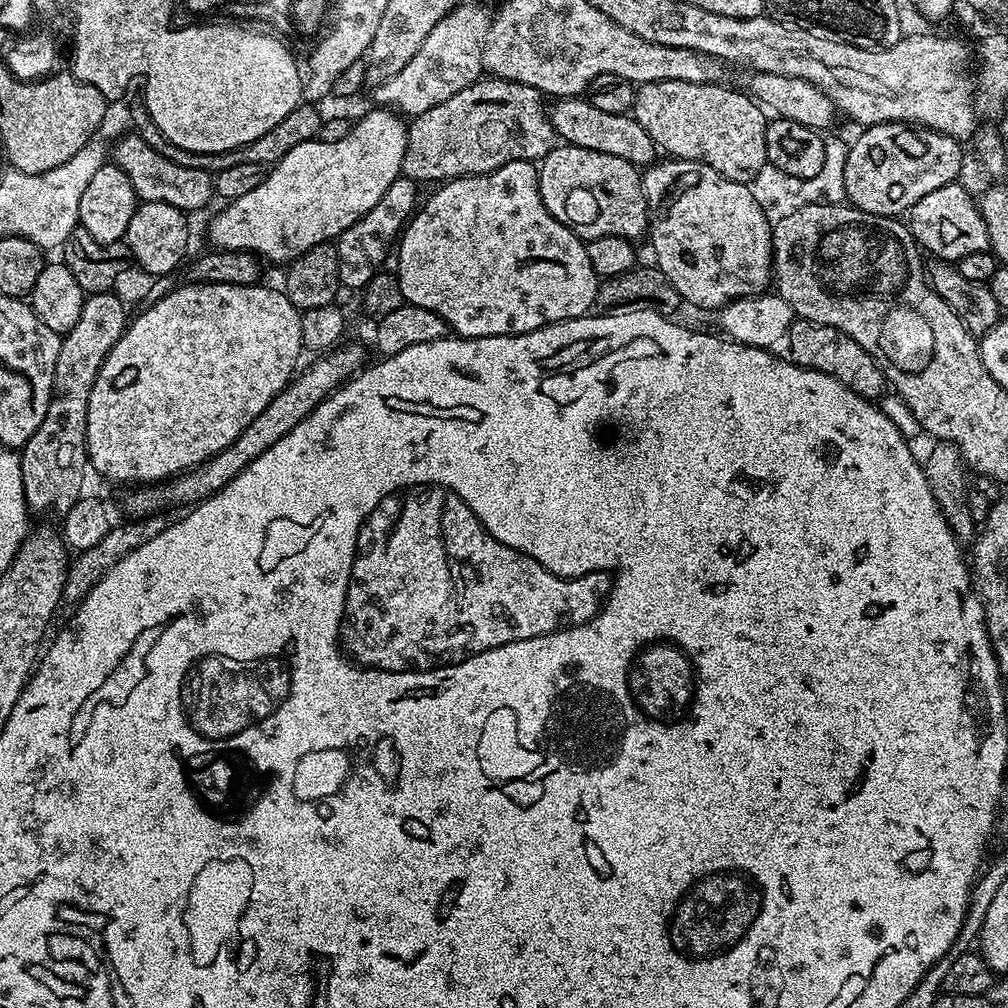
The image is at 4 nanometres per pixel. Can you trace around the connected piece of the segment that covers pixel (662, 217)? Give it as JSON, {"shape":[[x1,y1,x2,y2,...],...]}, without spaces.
{"shape":[[664,158,664,161,662,160,645,167,642,172,644,195,648,197,649,201,656,202,659,196,672,196,669,198,668,204,662,205,657,212,655,209,654,219,650,224,652,252,656,255,656,260,654,260,655,267,660,268,662,274,666,274,666,278,670,278,674,290,678,290,681,301,685,305,693,304,696,308,714,308,714,310,720,310,732,300,744,299,747,296,758,296,760,293,763,293,769,287,770,281,774,276,772,271,772,224,761,206,758,206,758,202,754,200,754,195,751,193,749,185,734,182,730,178,718,174,718,170,714,170,697,160,678,160,675,158]]}

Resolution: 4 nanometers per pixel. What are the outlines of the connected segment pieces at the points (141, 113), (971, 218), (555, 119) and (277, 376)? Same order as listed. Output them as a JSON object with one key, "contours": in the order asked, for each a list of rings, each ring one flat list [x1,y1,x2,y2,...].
{"contours":[[[137,102,132,108,132,124,136,127,133,128,135,135,143,138,146,146,150,146,150,150,158,150,158,154,162,154,162,158,170,158,170,162,178,162,178,166,194,166,194,170,206,170,215,174,226,170,229,166,238,166,238,162,254,162,271,166,282,158,286,158,286,154,290,154,290,150,294,150,294,146,302,146,302,142,317,139,320,135,322,115,320,116,320,112,316,108,319,107,315,103,301,102,294,110,290,110,290,114,286,114,286,118,282,118,282,122,278,122,278,126,266,130,266,134,262,134,262,138,254,138,254,142,244,144,241,148,231,148,225,152,195,152,186,150,182,146,174,146,174,142,170,142,170,138,166,138,162,134,162,130,158,130,147,107,140,102]],[[960,182,947,184,926,194,926,198,918,198,906,216,907,226,916,243,929,257,932,255,940,262,959,262,966,258,966,254,978,254,990,248,986,222,977,197,971,196,962,185]],[[560,98,553,104,556,105,550,108,552,125,563,143,598,150,598,154,614,154,614,158,622,158,637,166,651,165,657,159,658,149,654,138,650,138,650,134,638,126,631,114,606,114,606,110,598,110,598,106,594,106,588,98]],[[188,282,188,283,185,283,185,285,186,285,186,286,185,286,185,288,182,288,182,286,176,286,176,287,175,287,175,288,174,288,174,289,173,289,173,291,172,291,172,292,170,292,170,293,168,293,168,294,166,294,166,296,165,296,165,297,164,297,164,298,162,298,162,299,161,299,161,300,160,300,160,301,158,301,158,302,154,302,154,304,153,304,153,305,152,305,152,306,150,306,150,307,149,307,149,308,145,308,145,309,143,309,143,311,141,311,141,312,140,312,140,314,141,314,141,316,140,316,140,317,138,317,138,318,137,318,137,320,136,320,136,317,135,317,135,319,133,319,133,320,132,320,132,321,131,321,131,323,129,323,129,325,128,325,128,327,127,327,127,328,125,328,125,329,124,329,124,333,123,333,123,334,122,334,122,338,118,338,118,342,117,342,117,343,116,343,116,345,114,345,114,347,112,347,112,349,111,349,111,350,110,350,110,354,109,354,109,355,108,355,108,356,107,356,107,357,106,357,106,359,105,359,105,360,104,360,104,361,103,361,103,362,102,362,102,366,101,366,101,367,100,367,100,369,99,369,99,370,98,370,98,378,97,378,97,379,96,379,96,381,95,381,95,382,94,382,94,390,90,390,90,410,89,410,89,411,88,411,88,421,87,421,87,422,86,422,86,434,87,434,87,435,88,435,88,463,89,463,89,465,90,465,90,468,91,468,91,471,92,471,92,472,93,472,93,473,94,473,94,472,95,472,95,471,96,471,96,472,97,472,97,474,98,474,98,475,100,475,100,476,105,476,105,478,106,478,106,479,108,479,108,480,113,480,113,482,114,482,114,483,116,483,116,484,128,484,128,485,124,485,124,486,147,486,147,485,149,485,149,484,154,484,154,483,157,483,157,482,163,482,163,481,165,481,165,480,170,480,170,479,172,479,172,477,173,477,173,476,179,476,179,475,180,475,180,473,182,473,182,472,187,472,187,471,188,471,188,469,189,469,189,468,197,468,197,466,199,466,199,465,200,465,200,464,205,464,205,462,207,462,207,460,208,460,208,459,210,459,210,457,211,457,211,456,216,456,216,455,217,455,217,454,218,454,218,453,219,453,219,452,221,452,221,451,222,451,222,450,226,450,226,446,230,446,230,445,231,445,231,444,232,444,232,443,233,443,233,442,235,442,235,441,236,441,236,440,237,440,237,438,238,438,238,437,240,437,240,435,241,435,241,434,242,434,242,433,243,433,243,432,244,432,244,431,245,431,245,430,246,430,246,426,250,426,250,422,254,422,254,418,258,418,258,414,262,414,262,410,266,410,266,406,270,406,270,402,271,402,271,401,272,401,272,400,273,400,273,399,274,399,274,398,275,398,275,396,276,396,276,395,278,395,278,393,280,393,280,391,281,391,281,390,282,390,282,389,284,389,284,387,286,387,286,386,287,386,287,384,288,384,288,382,289,382,289,380,291,380,291,379,292,379,292,377,293,377,293,375,294,375,294,373,295,373,295,372,296,372,296,371,297,371,297,368,298,368,298,363,297,363,297,364,296,364,296,359,298,359,298,358,299,358,299,356,300,356,300,352,301,352,301,353,302,353,302,349,303,349,303,348,304,348,304,343,303,343,303,342,302,342,302,326,301,326,301,325,300,325,300,313,301,313,301,309,299,309,299,308,296,308,296,307,294,307,294,305,292,305,292,303,291,303,291,302,290,302,290,298,289,298,289,297,288,297,288,296,286,296,286,295,284,295,284,293,283,293,283,291,281,291,281,289,280,289,280,288,279,288,279,287,276,287,276,288,263,288,263,286,262,286,262,285,263,285,263,283,260,283,260,282,257,282,257,283,255,283,255,284,243,284,243,285,242,285,242,286,234,286,234,285,233,285,233,284,194,284,194,283,191,283,191,282]]]}

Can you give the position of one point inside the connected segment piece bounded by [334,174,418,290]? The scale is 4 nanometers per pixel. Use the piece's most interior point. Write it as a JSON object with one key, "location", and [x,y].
{"location":[362,248]}

